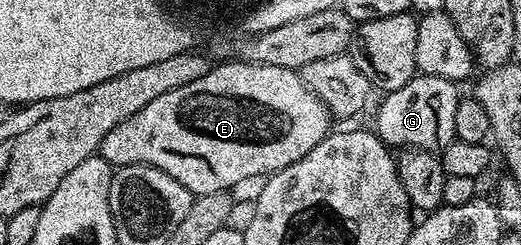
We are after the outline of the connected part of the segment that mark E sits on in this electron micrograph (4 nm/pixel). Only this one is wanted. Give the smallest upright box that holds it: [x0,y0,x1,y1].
[103,63,329,197]

